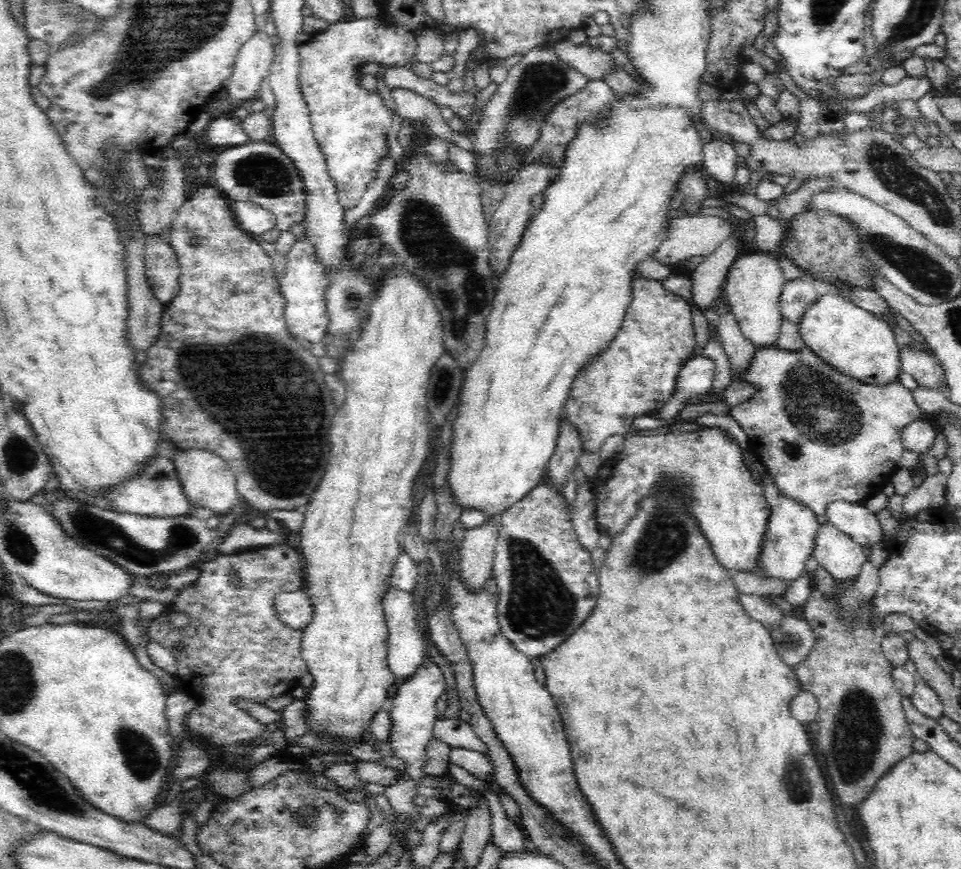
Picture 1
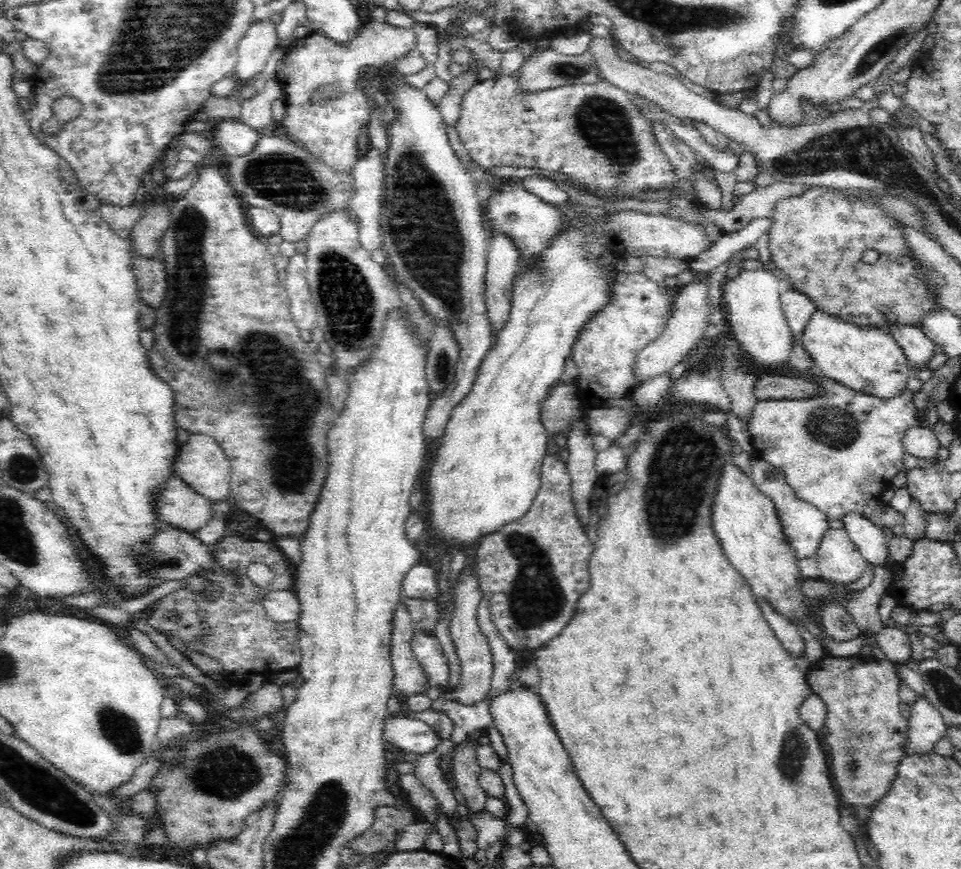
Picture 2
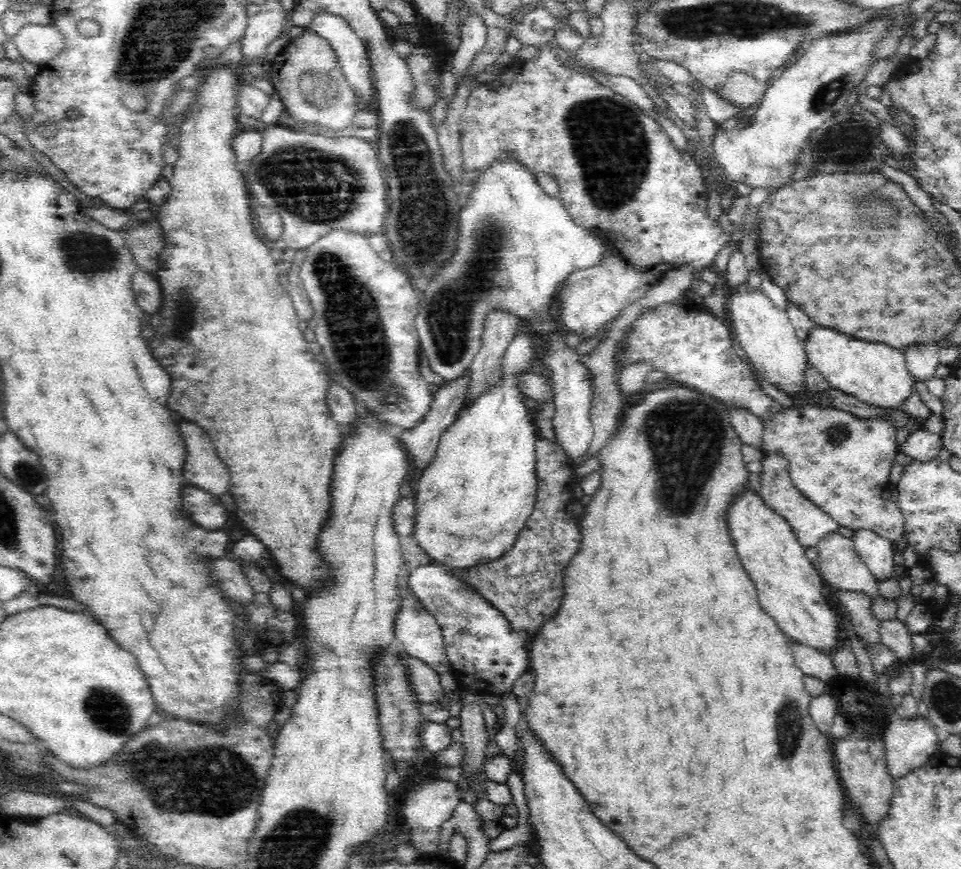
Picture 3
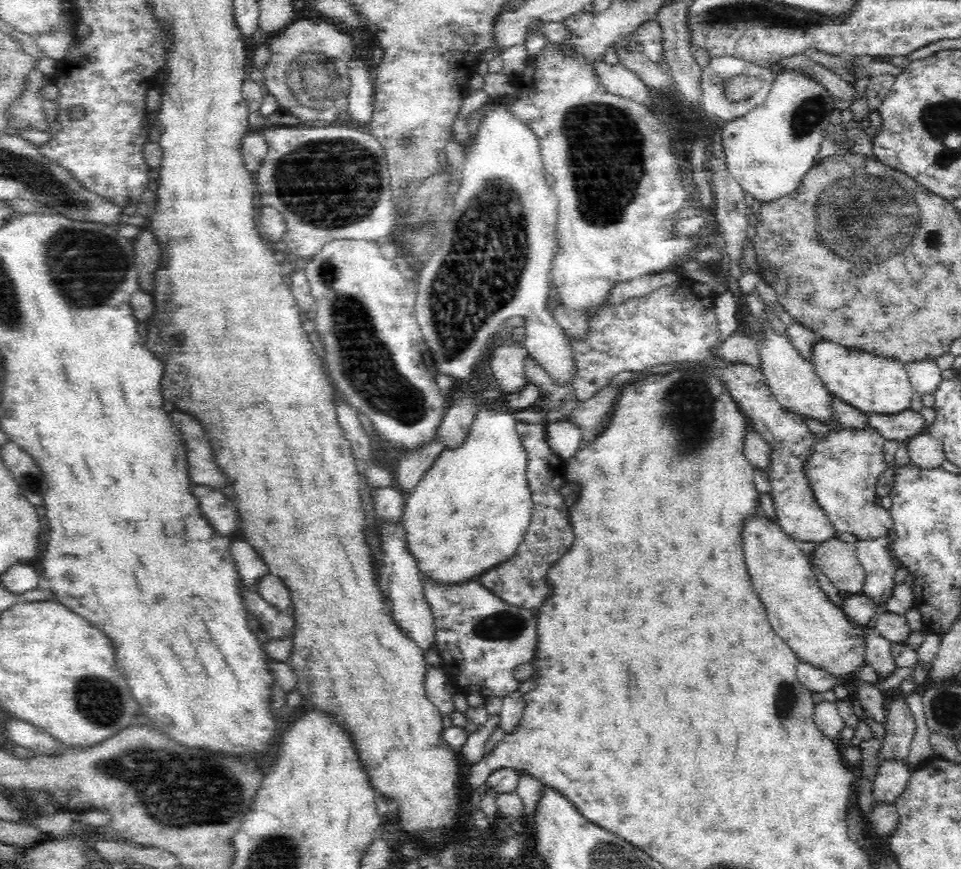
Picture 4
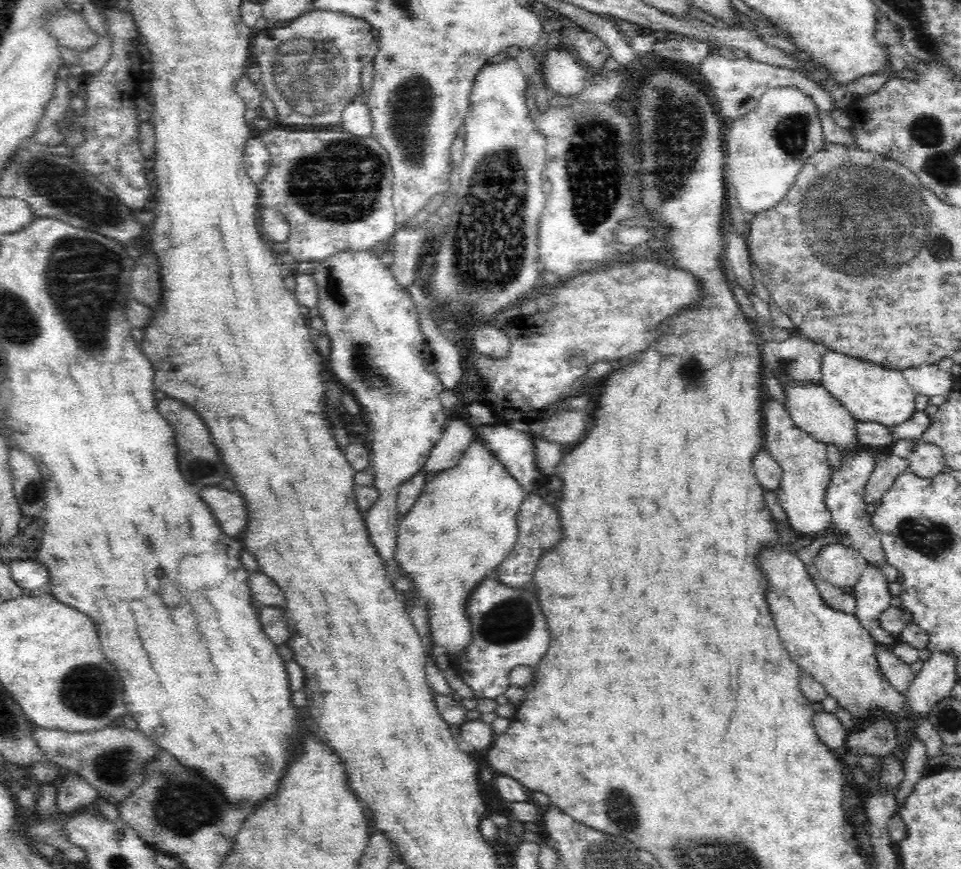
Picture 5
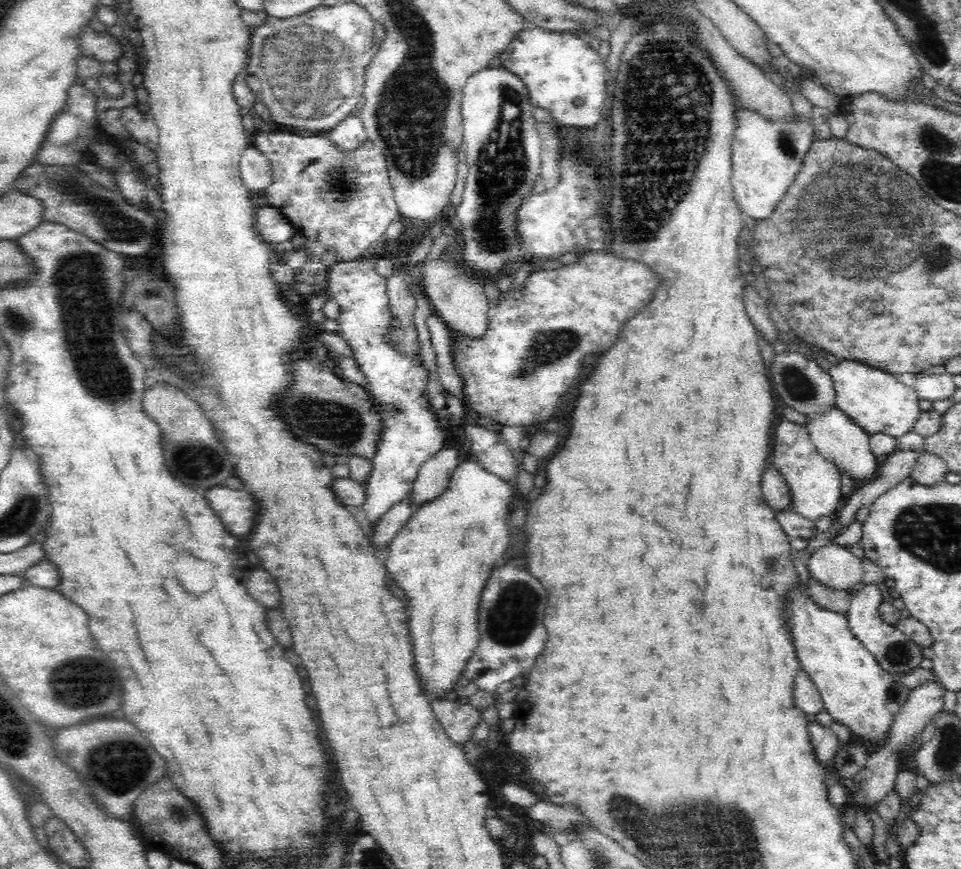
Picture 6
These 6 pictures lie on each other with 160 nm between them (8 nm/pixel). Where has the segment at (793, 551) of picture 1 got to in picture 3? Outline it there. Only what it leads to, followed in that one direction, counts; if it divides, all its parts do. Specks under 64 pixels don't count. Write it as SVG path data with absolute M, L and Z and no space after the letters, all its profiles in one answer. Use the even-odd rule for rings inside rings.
M780 454L765 456L759 482L759 496L770 509L780 514L780 516L783 516L788 521L788 524L796 533L800 544L806 549L817 546L817 544L824 539L824 536L830 535L832 532L838 530L839 524L837 521L826 512L823 512L818 506L815 506L794 486L789 476L788 460L783 458Z

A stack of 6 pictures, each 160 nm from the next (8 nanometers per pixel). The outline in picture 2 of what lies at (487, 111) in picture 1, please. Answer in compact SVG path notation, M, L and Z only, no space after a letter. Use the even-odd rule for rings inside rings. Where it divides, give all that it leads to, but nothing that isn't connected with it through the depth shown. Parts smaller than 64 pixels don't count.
M552 48L536 49L534 53L526 58L516 73L519 96L530 94L530 92L544 92L552 88L562 88L564 85L594 84L599 80L600 69L596 61L592 59L590 51L581 55L565 55L556 52Z

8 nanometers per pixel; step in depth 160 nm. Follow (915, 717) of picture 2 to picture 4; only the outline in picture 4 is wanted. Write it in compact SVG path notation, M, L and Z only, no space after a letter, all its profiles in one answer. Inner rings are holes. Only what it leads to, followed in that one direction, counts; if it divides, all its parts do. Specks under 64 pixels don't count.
M907 758L883 759L873 779L875 800L894 803L904 792L912 773Z

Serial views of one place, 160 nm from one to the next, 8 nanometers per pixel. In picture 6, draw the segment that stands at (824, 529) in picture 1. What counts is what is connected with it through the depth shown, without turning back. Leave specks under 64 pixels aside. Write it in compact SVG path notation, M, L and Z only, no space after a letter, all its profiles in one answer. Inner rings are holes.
M836 543L816 549L807 562L807 569L814 579L838 590L850 590L861 584L866 574L862 559Z

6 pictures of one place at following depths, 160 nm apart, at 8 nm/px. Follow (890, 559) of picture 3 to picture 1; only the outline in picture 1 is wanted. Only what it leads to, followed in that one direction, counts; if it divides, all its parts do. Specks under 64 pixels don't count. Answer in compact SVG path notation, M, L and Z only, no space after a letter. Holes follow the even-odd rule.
M835 501L825 509L827 522L849 534L858 544L873 545L882 538L882 526L863 503Z

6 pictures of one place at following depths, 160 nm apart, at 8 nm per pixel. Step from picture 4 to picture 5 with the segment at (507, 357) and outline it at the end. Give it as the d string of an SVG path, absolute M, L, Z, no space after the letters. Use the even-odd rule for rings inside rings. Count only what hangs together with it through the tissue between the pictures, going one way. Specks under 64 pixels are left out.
M482 323L468 334L476 350L490 359L505 359L511 347L510 337L491 323Z

